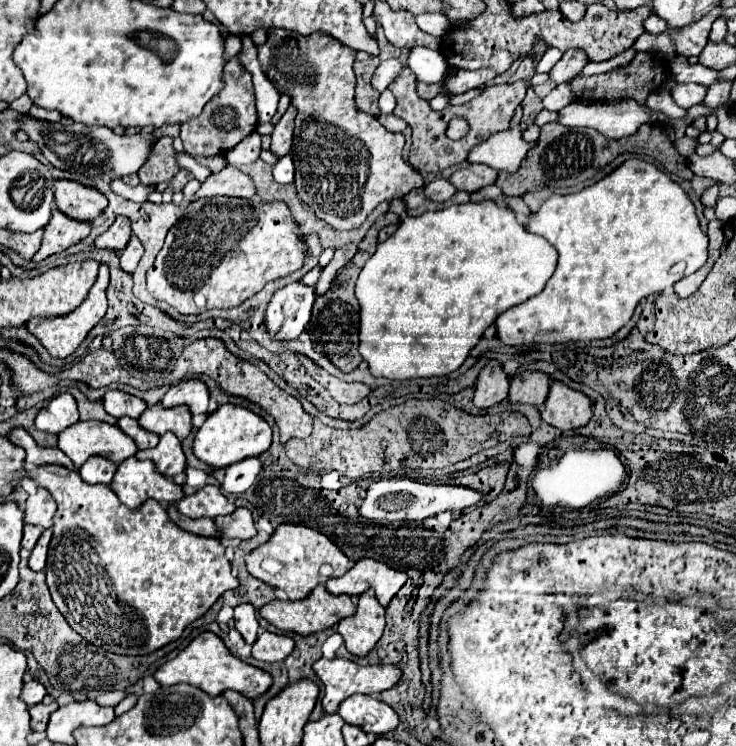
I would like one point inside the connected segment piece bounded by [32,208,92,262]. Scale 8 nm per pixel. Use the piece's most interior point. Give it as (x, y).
(61, 232)

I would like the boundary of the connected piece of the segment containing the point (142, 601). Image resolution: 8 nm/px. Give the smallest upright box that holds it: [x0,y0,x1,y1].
[28,466,238,656]

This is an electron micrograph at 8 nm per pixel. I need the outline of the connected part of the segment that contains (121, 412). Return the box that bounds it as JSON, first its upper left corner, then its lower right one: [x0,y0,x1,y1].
[102,390,146,418]

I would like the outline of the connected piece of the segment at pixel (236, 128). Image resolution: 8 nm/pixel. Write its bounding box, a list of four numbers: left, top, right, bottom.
[180,56,258,156]

